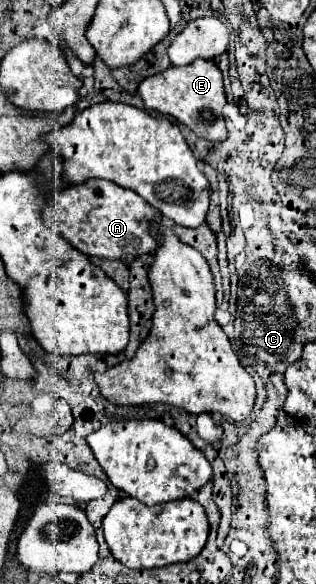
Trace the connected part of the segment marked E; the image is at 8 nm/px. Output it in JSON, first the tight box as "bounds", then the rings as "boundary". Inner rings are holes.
{"bounds":[138,59,226,141],"boundary":[[[196,59],[192,65],[184,67],[168,67],[164,73],[156,73],[146,77],[138,85],[138,95],[144,99],[146,109],[154,109],[162,115],[170,115],[176,121],[188,125],[198,137],[208,141],[224,141],[226,125],[222,117],[222,109],[226,105],[226,93],[222,85],[222,73],[216,61]]]}

